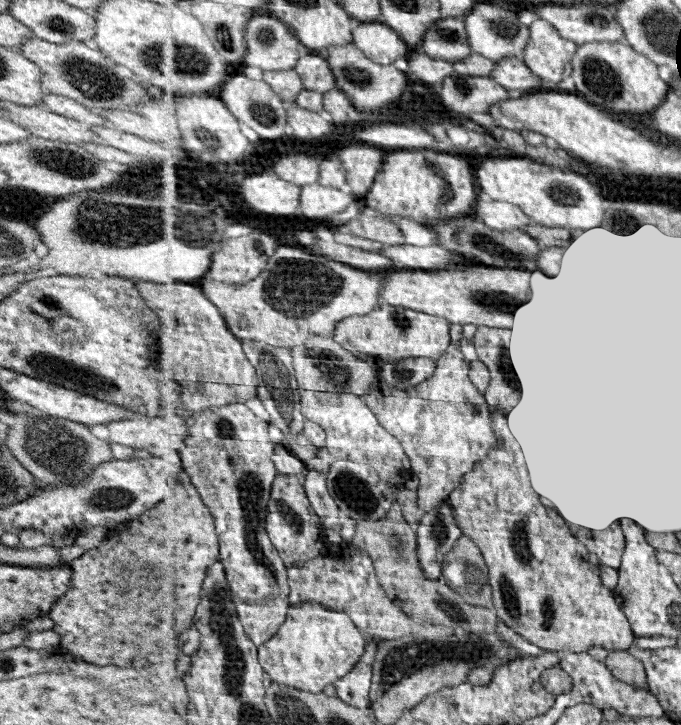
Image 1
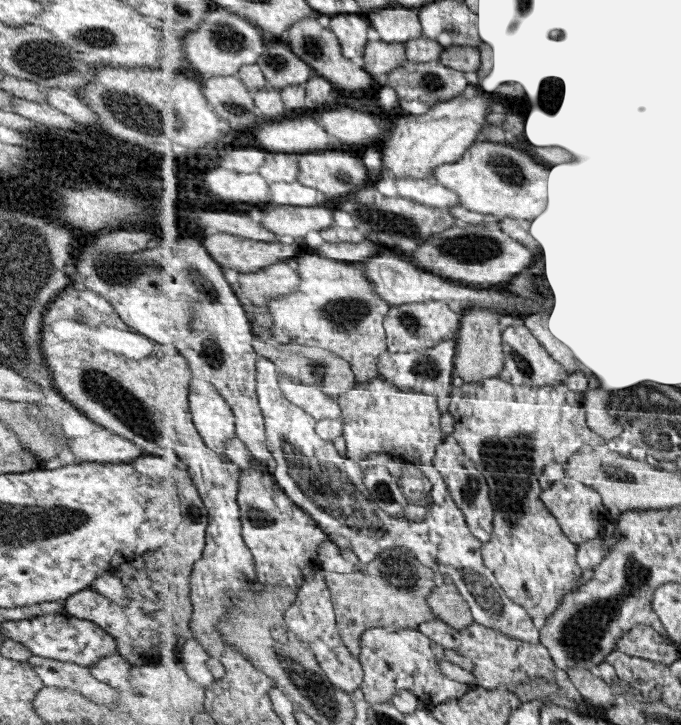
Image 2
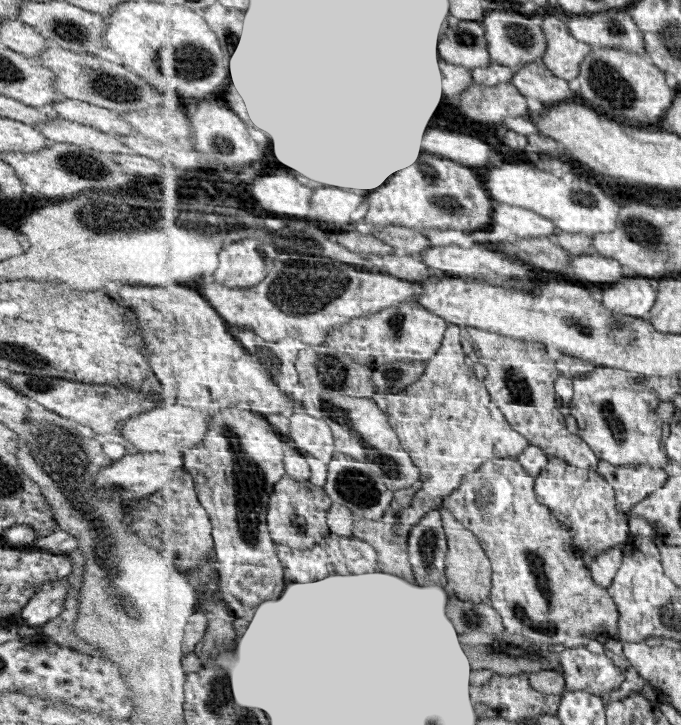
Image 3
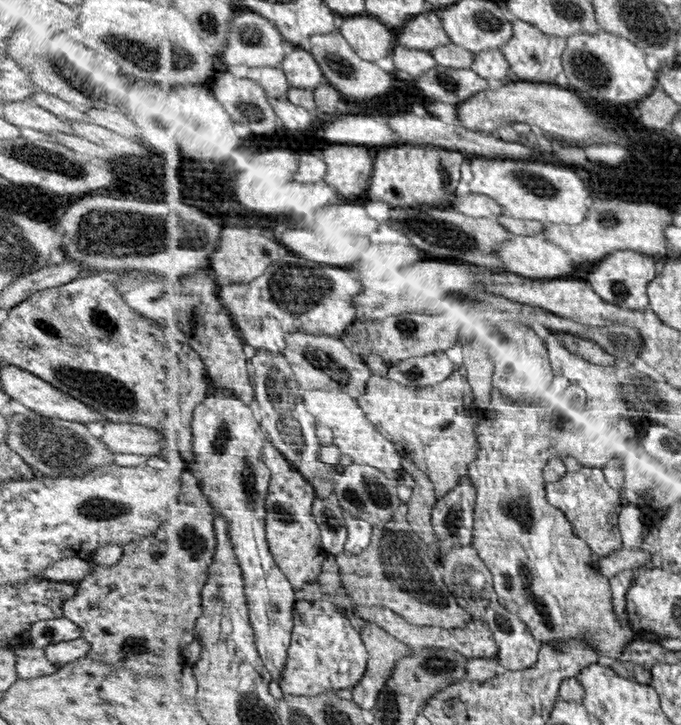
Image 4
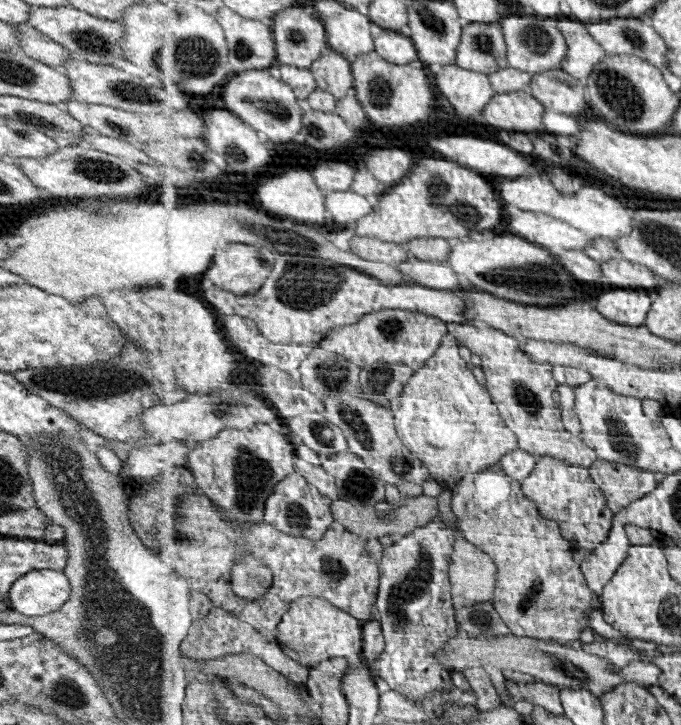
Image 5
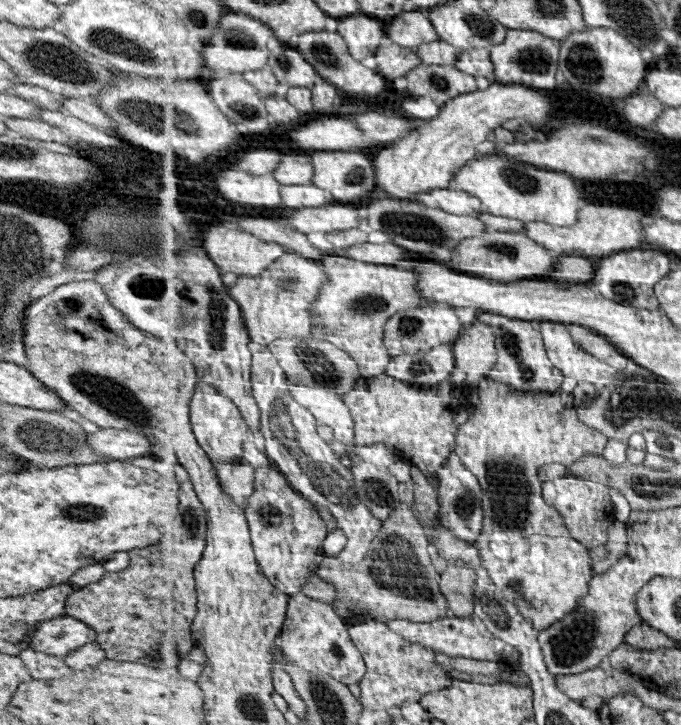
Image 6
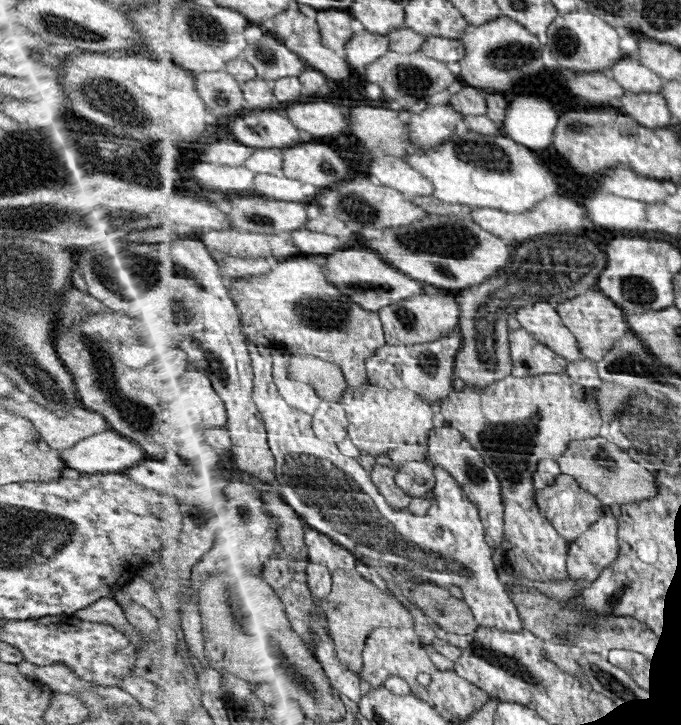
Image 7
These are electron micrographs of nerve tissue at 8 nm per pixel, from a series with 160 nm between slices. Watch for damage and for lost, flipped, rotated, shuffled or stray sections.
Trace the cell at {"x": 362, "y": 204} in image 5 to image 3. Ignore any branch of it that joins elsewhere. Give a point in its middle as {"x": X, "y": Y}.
{"x": 329, "y": 204}

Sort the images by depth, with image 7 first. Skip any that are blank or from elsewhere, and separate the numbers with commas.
7, 2, 6, 4, 1, 3, 5

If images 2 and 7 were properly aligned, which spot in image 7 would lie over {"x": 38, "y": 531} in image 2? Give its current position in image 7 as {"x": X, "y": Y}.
{"x": 40, "y": 536}

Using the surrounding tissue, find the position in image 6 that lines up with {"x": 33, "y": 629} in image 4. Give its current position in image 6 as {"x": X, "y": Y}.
{"x": 29, "y": 626}

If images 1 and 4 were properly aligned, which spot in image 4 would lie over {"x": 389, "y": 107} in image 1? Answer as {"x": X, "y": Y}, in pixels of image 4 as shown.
{"x": 385, "y": 104}

